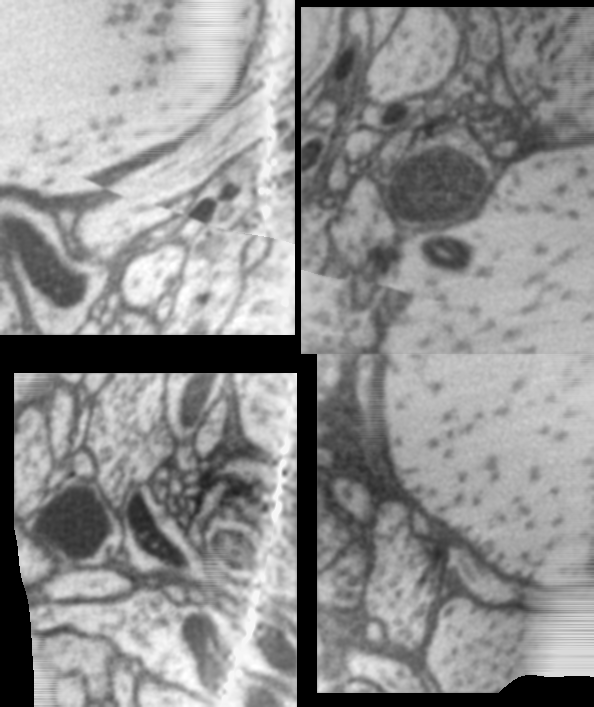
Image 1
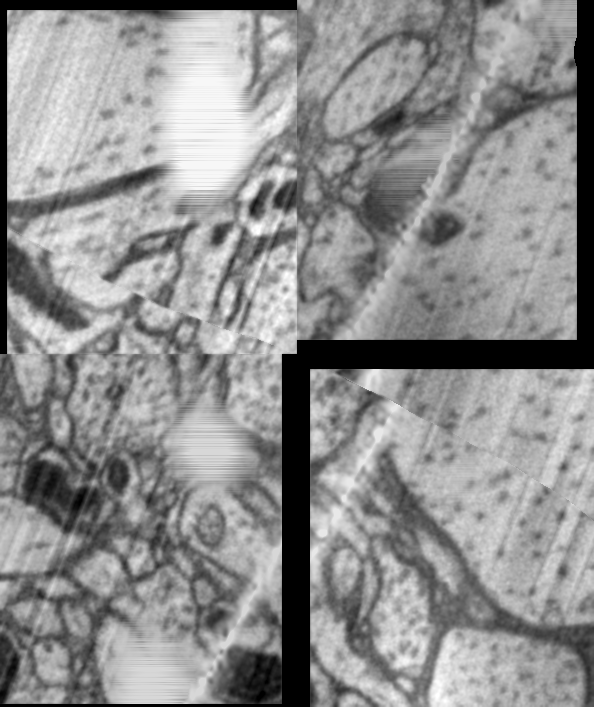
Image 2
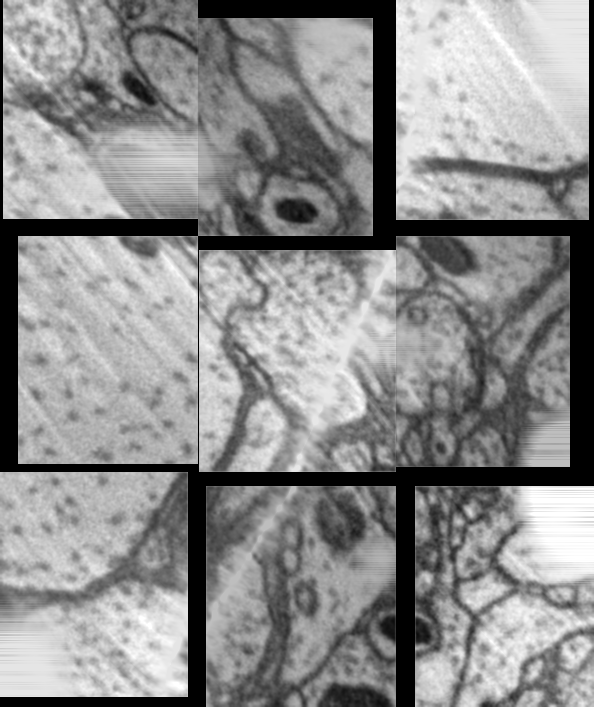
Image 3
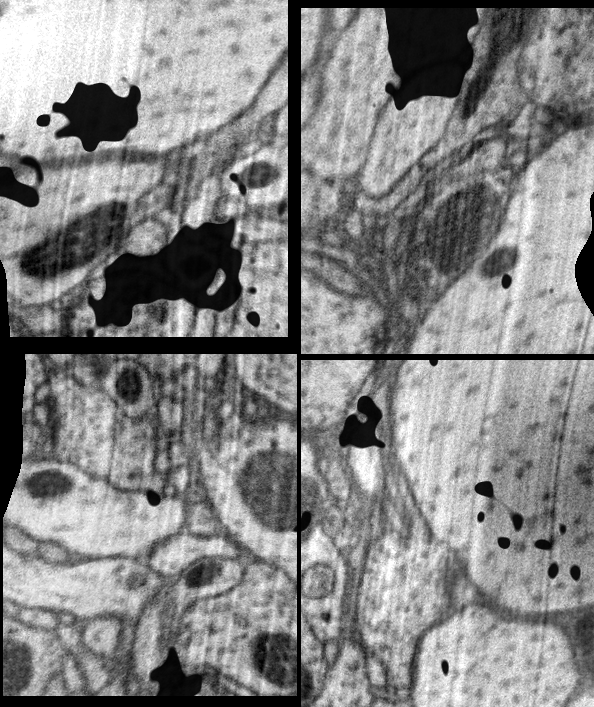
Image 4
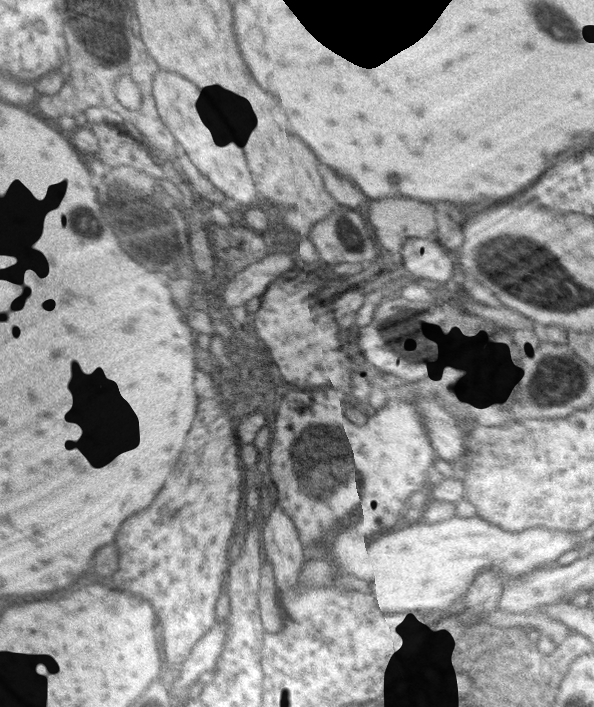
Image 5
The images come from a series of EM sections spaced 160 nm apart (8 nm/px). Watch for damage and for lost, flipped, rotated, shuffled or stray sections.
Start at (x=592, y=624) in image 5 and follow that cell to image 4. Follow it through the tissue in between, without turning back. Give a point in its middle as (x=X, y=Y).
(x=102, y=634)

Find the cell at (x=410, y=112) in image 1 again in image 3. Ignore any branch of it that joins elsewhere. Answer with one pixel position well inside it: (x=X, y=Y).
(x=105, y=66)

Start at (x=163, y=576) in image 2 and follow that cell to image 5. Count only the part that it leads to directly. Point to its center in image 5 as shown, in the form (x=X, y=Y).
(x=331, y=650)

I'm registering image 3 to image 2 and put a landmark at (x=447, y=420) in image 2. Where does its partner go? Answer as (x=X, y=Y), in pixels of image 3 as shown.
(x=179, y=398)

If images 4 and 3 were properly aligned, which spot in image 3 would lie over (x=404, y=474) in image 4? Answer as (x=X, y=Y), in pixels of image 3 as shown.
(x=212, y=447)

